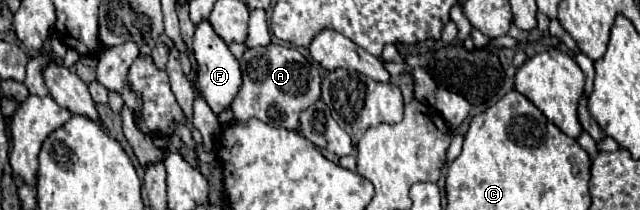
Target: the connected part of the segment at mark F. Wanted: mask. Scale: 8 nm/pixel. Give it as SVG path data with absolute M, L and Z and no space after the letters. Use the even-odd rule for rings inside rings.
M202 20L196 26L192 50L194 50L196 60L198 60L198 88L200 88L202 96L204 96L204 100L208 102L208 106L212 108L212 112L220 114L226 106L230 106L236 92L240 90L240 80L242 80L240 64L232 56L232 52L228 50L226 42L214 32L214 28L210 26L208 20Z

